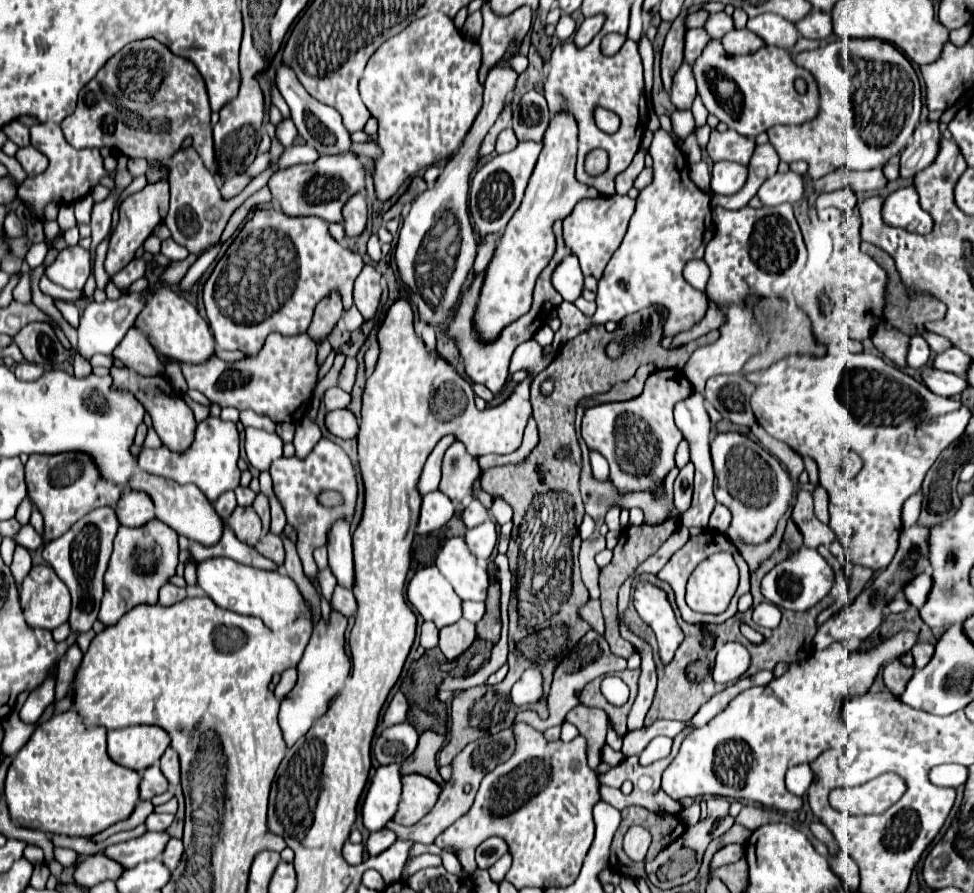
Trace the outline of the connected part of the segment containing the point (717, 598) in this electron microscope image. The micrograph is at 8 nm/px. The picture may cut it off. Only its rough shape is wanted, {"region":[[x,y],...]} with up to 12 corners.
{"region":[[732,552],[708,556],[690,576],[686,602],[720,614],[738,586]]}

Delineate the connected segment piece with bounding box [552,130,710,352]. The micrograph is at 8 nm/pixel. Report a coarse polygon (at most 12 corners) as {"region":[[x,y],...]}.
{"region":[[664,130],[628,232],[598,282],[598,310],[558,306],[564,342],[650,306],[666,336],[706,294],[682,278],[704,256],[710,196]]}

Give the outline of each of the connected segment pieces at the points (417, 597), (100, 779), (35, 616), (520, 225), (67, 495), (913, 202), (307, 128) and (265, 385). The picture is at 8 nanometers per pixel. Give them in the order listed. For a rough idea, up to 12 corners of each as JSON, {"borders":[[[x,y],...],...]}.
{"borders":[[[436,566],[408,584],[408,600],[438,628],[462,618],[462,598]],[[76,710],[40,724],[4,796],[24,828],[90,838],[140,774]],[[32,566],[20,604],[28,626],[68,622],[70,592],[50,566]],[[556,114],[474,312],[482,344],[526,314],[552,224],[600,194],[576,182],[576,122]],[[84,452],[32,454],[26,486],[44,540],[114,506],[122,488]],[[914,186],[886,198],[884,220],[916,234],[932,230]],[[280,64],[276,86],[298,134],[318,154],[350,152],[342,116]],[[270,334],[256,358],[182,366],[220,408],[304,418],[318,376],[308,334]]]}

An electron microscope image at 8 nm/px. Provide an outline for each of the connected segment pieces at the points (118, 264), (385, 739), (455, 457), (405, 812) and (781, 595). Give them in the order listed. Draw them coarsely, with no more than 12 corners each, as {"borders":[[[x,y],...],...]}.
{"borders":[[[168,180],[120,204],[108,274],[122,270],[168,214]],[[412,724],[386,728],[372,742],[380,764],[402,764],[418,746]],[[456,441],[442,460],[440,492],[452,502],[474,498],[482,470]],[[404,776],[396,822],[412,826],[438,802],[442,786]],[[812,548],[762,580],[768,602],[808,610],[830,594],[832,566]]]}

